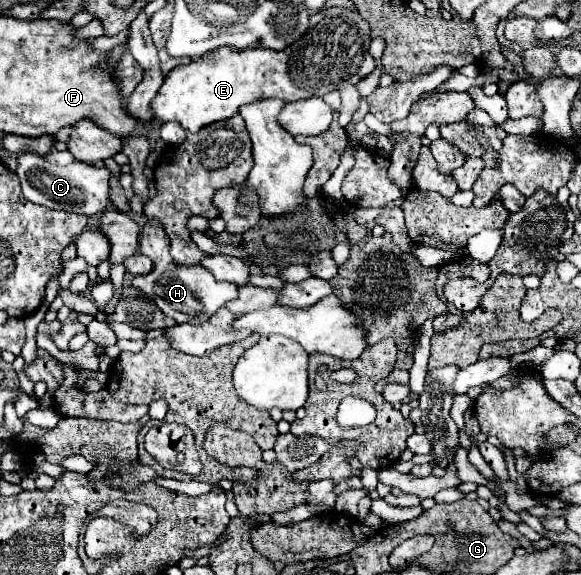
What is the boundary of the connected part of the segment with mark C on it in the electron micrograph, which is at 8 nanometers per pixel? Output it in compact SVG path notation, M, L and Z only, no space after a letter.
M31 152L17 156L17 160L19 160L17 176L21 178L21 190L27 200L47 208L71 210L85 216L93 216L105 210L109 202L109 176L111 176L107 168L93 168L91 164L85 162L57 166L51 164L47 158Z

